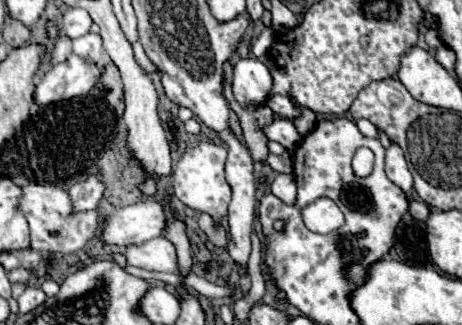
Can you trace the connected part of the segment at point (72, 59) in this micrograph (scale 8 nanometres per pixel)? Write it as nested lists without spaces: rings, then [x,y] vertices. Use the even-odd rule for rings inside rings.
[[[71,54],[65,62],[55,64],[39,82],[35,90],[37,104],[49,104],[57,100],[69,100],[85,96],[101,78],[103,66]]]

